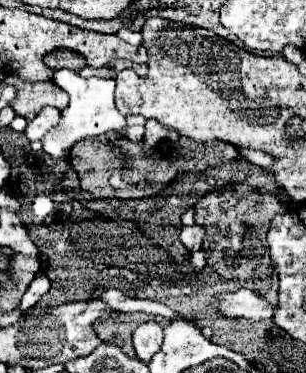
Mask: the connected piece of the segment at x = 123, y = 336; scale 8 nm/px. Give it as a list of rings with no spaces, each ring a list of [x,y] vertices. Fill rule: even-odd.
[[[116,314],[108,320],[96,320],[94,322],[94,332],[98,334],[98,338],[106,344],[116,344],[120,346],[128,356],[134,356],[134,348],[132,348],[132,332],[138,324],[148,322],[148,320],[158,320],[158,316],[150,316],[150,314]]]

